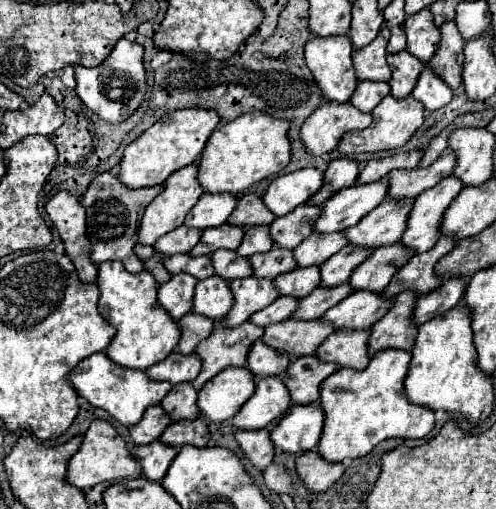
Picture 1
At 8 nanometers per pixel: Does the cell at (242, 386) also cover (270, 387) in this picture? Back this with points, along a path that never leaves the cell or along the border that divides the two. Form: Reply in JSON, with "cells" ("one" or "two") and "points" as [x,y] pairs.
{"cells":"two","points":[[230,420],[255,392],[257,378]]}

